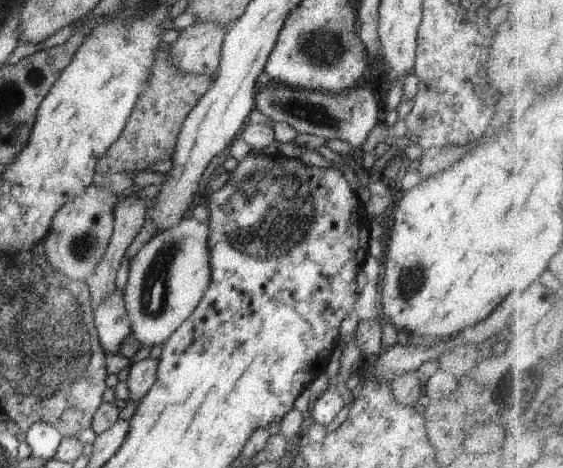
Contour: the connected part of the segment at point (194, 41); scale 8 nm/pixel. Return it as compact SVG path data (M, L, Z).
M213 22L191 24L171 44L171 64L189 74L211 76L220 64L226 32L225 26Z

